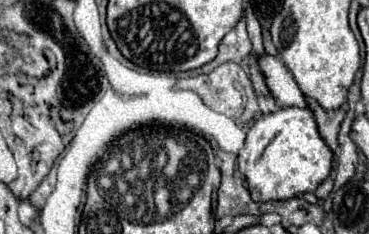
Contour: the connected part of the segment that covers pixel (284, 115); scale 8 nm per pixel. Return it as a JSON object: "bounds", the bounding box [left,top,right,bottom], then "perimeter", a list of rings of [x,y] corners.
{"bounds":[238,108,332,202],"perimeter":[[[282,108],[278,112],[272,112],[268,116],[258,118],[246,136],[246,144],[238,154],[238,170],[246,178],[246,186],[250,190],[250,196],[256,202],[268,202],[268,200],[288,200],[292,196],[304,194],[304,192],[316,192],[316,188],[328,178],[332,170],[332,150],[326,144],[326,140],[318,132],[316,118],[310,108]]]}

